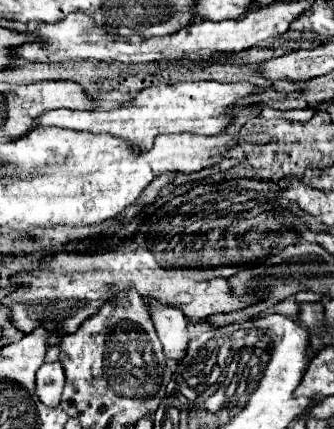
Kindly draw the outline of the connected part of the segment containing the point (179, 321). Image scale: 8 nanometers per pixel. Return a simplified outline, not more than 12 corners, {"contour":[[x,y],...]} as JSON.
{"contour":[[149,300],[167,358],[185,356],[189,334],[179,308]]}

